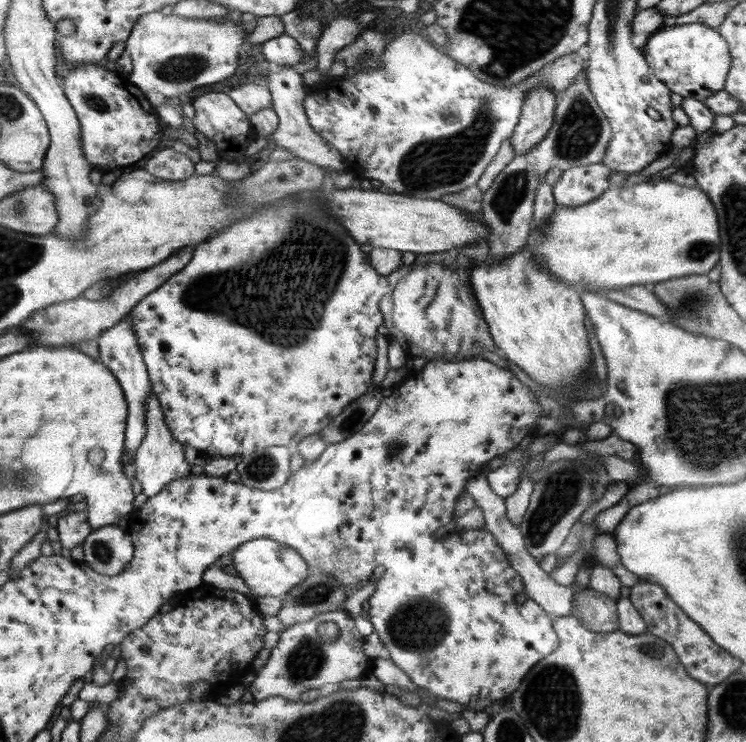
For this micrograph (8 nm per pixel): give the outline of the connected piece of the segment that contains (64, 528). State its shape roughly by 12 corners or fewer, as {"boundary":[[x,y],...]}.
{"boundary":[[74,512],[57,519],[62,548],[81,546],[93,532],[87,512]]}

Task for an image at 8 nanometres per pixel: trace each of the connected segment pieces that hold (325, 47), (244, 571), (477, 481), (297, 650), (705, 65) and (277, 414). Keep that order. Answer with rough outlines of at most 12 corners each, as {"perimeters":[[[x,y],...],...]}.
{"perimeters":[[[372,12],[335,17],[324,26],[316,47],[322,84],[338,50],[372,29]],[[276,540],[232,552],[246,596],[282,597],[308,575],[306,561]],[[486,475],[467,481],[483,528],[504,549],[526,596],[551,617],[574,614],[572,596],[540,568]],[[346,611],[284,628],[254,701],[360,679],[372,660]],[[666,24],[642,51],[684,99],[720,92],[729,46],[716,29]],[[306,192],[128,312],[166,426],[294,453],[393,280]]]}

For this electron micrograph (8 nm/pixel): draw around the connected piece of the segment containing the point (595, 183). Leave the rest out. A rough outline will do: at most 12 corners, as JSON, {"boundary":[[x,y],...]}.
{"boundary":[[598,162],[564,170],[553,185],[560,206],[582,206],[610,187]]}

